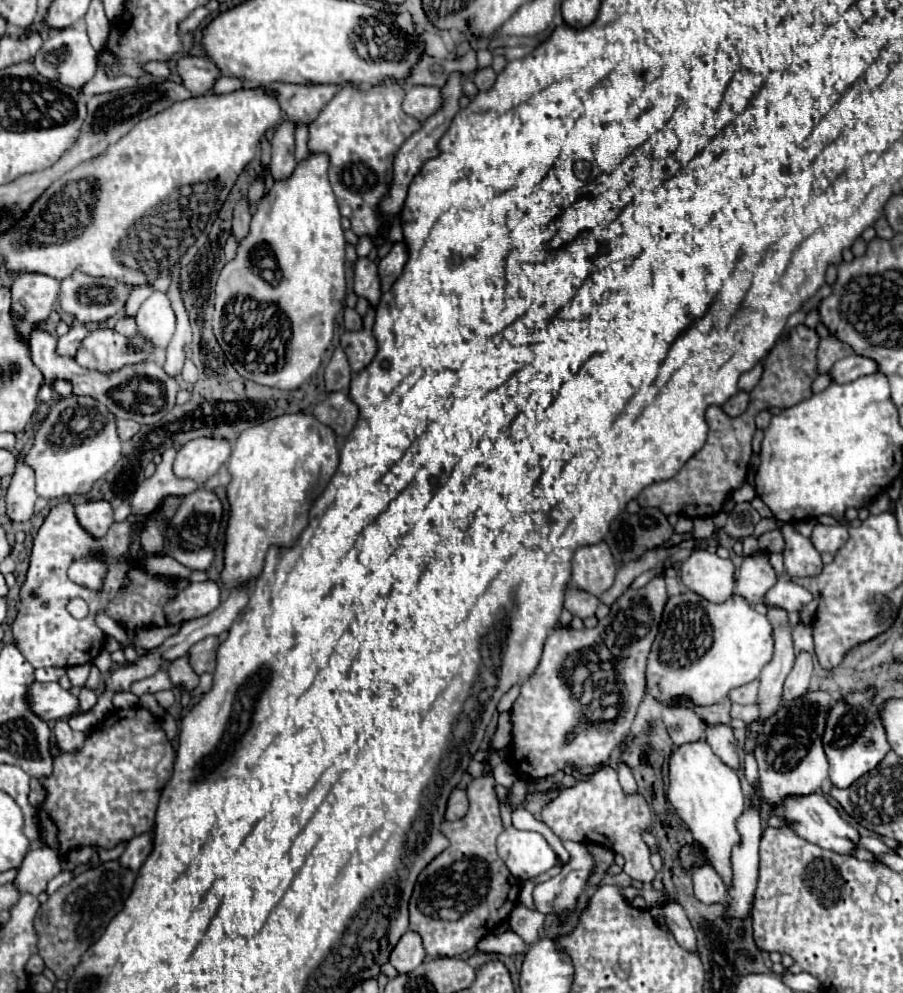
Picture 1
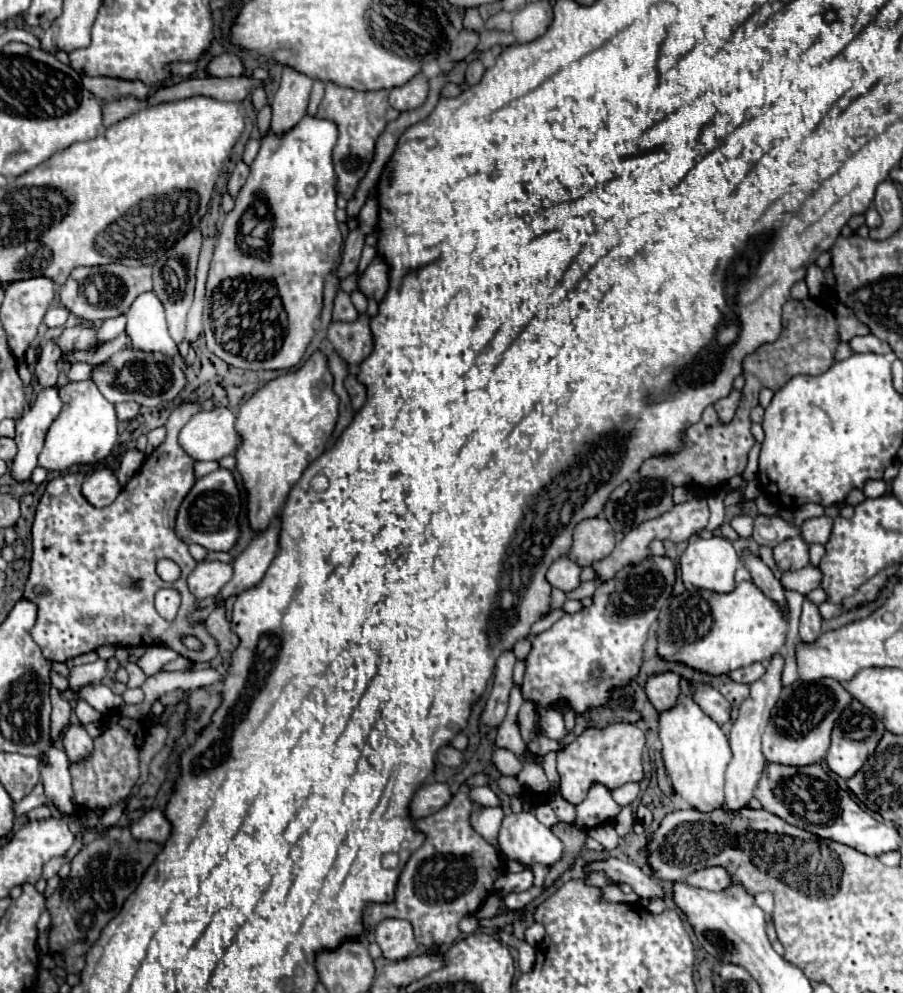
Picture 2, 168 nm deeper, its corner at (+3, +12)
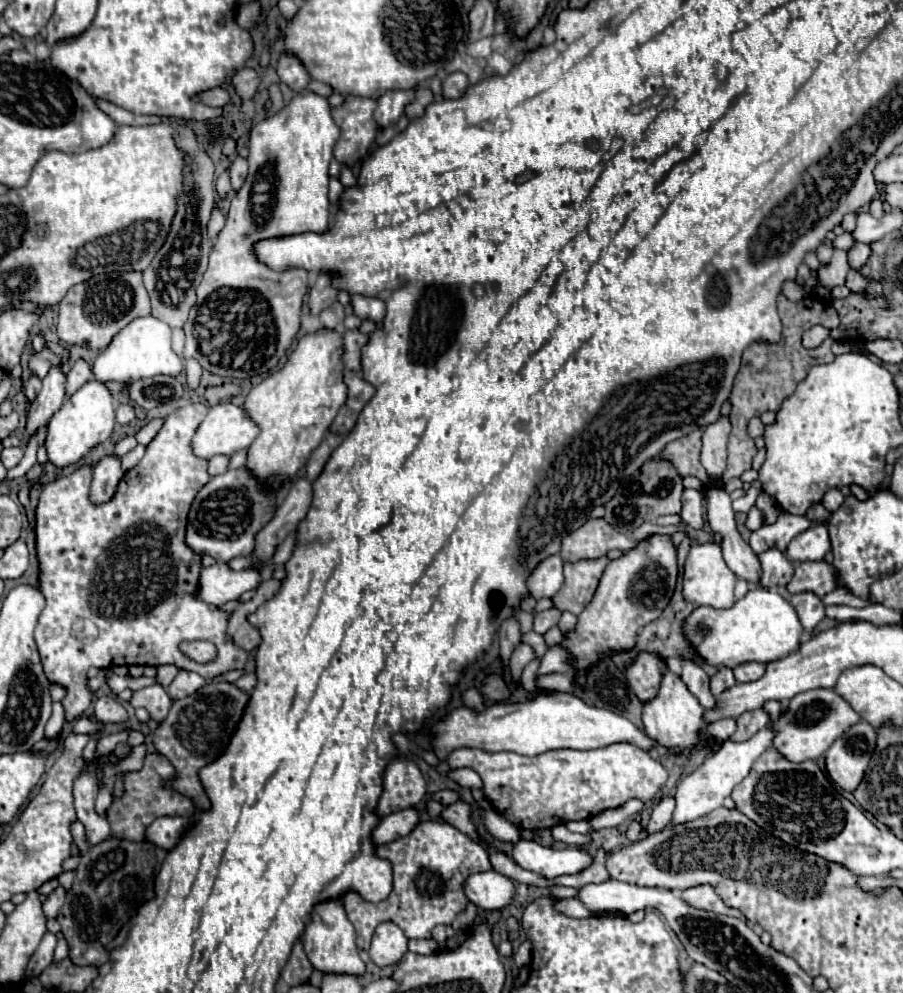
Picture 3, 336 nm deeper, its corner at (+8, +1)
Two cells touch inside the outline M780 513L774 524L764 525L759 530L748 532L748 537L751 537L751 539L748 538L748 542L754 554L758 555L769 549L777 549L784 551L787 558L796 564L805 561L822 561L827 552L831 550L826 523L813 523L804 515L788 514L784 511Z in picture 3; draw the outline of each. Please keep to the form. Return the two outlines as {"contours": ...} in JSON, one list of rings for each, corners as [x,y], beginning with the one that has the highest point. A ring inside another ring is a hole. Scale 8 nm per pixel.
{"contours":[[[[784,511],[780,513],[774,524],[764,525],[759,530],[748,532],[748,537],[751,537],[748,538],[748,542],[754,554],[758,555],[769,549],[785,551],[793,538],[813,525],[812,520],[804,515],[788,514]]],[[[814,522],[813,525],[793,538],[784,554],[793,563],[805,561],[822,561],[831,550],[829,533],[826,523]]]]}

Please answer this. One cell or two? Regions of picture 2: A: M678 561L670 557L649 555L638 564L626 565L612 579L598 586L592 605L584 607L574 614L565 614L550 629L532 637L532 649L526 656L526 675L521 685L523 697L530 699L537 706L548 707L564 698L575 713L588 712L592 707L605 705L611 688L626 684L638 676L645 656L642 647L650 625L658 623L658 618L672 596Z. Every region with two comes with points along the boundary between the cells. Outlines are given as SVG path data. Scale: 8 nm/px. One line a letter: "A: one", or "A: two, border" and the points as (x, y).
A: one

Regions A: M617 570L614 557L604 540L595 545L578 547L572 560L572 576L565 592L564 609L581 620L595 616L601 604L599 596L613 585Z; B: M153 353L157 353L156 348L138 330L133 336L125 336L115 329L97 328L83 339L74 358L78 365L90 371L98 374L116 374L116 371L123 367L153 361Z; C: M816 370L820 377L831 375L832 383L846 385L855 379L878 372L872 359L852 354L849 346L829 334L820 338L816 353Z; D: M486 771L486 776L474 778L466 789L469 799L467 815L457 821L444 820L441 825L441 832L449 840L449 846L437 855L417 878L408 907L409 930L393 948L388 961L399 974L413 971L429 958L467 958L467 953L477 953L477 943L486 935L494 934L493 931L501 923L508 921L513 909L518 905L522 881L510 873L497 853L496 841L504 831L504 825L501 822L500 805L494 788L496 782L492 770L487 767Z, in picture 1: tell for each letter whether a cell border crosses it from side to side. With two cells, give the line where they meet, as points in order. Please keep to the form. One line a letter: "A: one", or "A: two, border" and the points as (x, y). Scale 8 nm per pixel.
A: two, border (568, 588), (585, 590), (598, 597)
B: one
C: two, border (851, 354), (837, 360), (829, 368), (827, 374)
D: two, border (409, 930), (414, 930), (422, 938), (422, 946), (429, 957)

